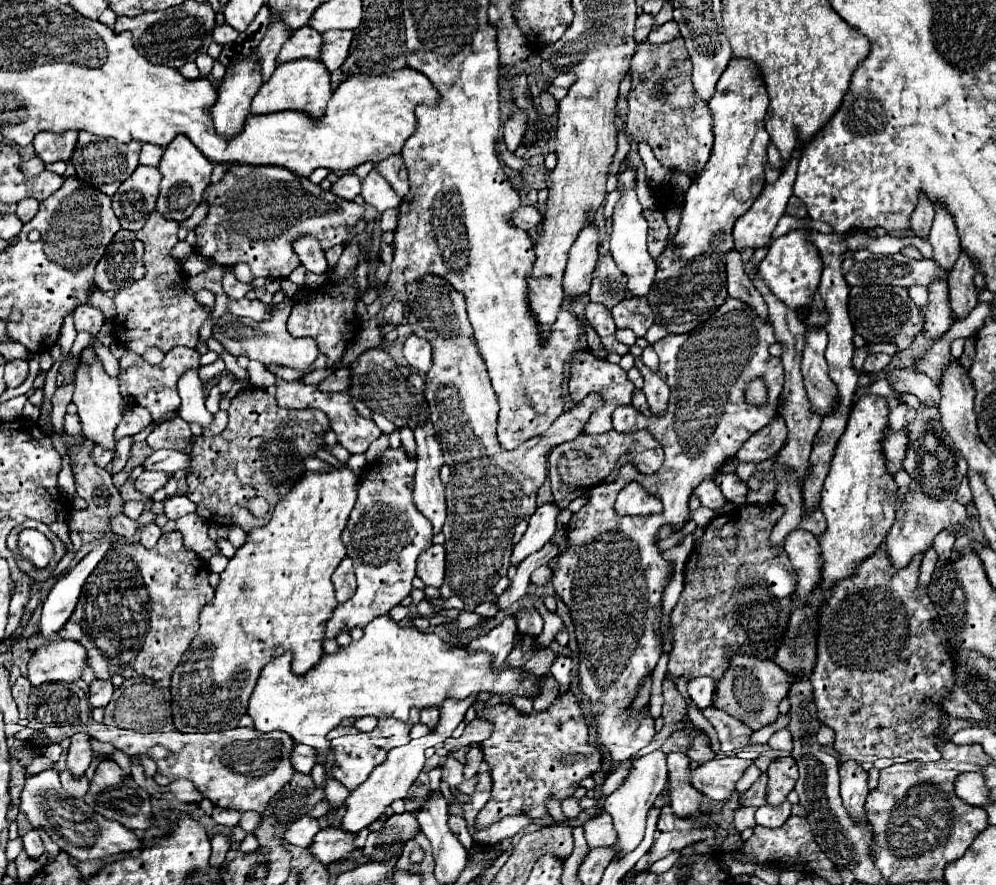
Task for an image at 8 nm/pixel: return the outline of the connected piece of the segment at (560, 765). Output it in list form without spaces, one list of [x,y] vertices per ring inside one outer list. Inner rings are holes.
[[[563,695],[549,709],[541,713],[519,713],[511,703],[501,703],[487,707],[481,701],[475,703],[477,717],[483,717],[495,725],[493,735],[481,743],[485,761],[491,765],[493,789],[491,799],[479,811],[475,819],[477,829],[491,827],[495,821],[509,815],[531,815],[539,819],[541,825],[551,825],[553,817],[545,809],[545,799],[549,795],[557,799],[567,799],[579,787],[583,777],[599,771],[601,753],[599,747],[587,743],[587,723],[579,701],[573,695]]]

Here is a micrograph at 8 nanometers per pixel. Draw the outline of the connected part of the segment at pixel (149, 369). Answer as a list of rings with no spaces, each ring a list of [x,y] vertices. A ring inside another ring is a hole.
[[[173,347],[167,351],[165,359],[159,365],[149,365],[143,361],[141,355],[127,351],[121,359],[121,373],[119,373],[119,383],[121,383],[121,395],[129,395],[137,405],[143,405],[149,409],[153,419],[161,419],[171,411],[179,409],[179,393],[177,393],[177,381],[183,373],[191,369],[199,369],[199,353],[189,347]]]

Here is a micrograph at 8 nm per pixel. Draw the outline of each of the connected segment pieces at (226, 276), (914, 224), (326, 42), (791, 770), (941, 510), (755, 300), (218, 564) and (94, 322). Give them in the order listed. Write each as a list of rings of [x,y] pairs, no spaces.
[[[225,269],[225,273],[223,273],[223,289],[225,289],[225,293],[231,297],[231,299],[243,299],[249,291],[257,291],[257,289],[261,289],[263,285],[266,284],[267,279],[265,278],[255,278],[251,283],[241,283],[237,277],[235,277],[235,273],[231,271],[231,269]]]
[[[919,193],[919,199],[917,199],[917,207],[915,211],[911,213],[911,229],[919,235],[919,237],[927,237],[927,231],[931,229],[931,223],[933,223],[933,203],[929,201],[927,195]]]
[[[327,31],[323,35],[323,57],[321,57],[321,61],[325,63],[329,73],[335,73],[343,65],[345,57],[349,53],[351,39],[353,39],[353,31]]]
[[[793,757],[777,759],[769,765],[767,775],[769,775],[767,803],[769,805],[781,805],[787,799],[787,793],[797,783],[797,763]]]
[[[921,405],[907,415],[907,429],[911,431],[911,451],[903,469],[911,475],[907,499],[897,509],[895,523],[885,537],[885,549],[895,569],[903,569],[915,555],[925,555],[933,543],[933,537],[947,525],[963,523],[967,513],[965,505],[955,501],[961,479],[967,475],[967,463],[961,455],[955,455],[951,443],[943,439],[943,427],[939,427],[939,409]]]
[[[739,251],[725,253],[725,271],[727,271],[727,291],[729,291],[729,295],[743,299],[749,307],[759,311],[763,315],[763,319],[767,319],[767,305],[765,305],[761,293],[755,289],[749,275],[745,273]]]
[[[217,554],[212,556],[207,561],[207,566],[209,567],[211,572],[220,574],[225,567],[227,566],[229,559],[221,554]]]
[[[83,305],[83,307],[77,307],[73,311],[73,323],[75,323],[75,329],[77,331],[85,331],[85,333],[95,335],[101,329],[103,321],[105,321],[103,319],[103,313],[97,311],[91,305]]]

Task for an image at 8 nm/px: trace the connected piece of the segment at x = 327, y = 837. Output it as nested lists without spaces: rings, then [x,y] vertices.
[[[327,827],[315,835],[309,849],[321,863],[329,865],[355,851],[355,839],[357,833],[349,833],[341,827]]]

